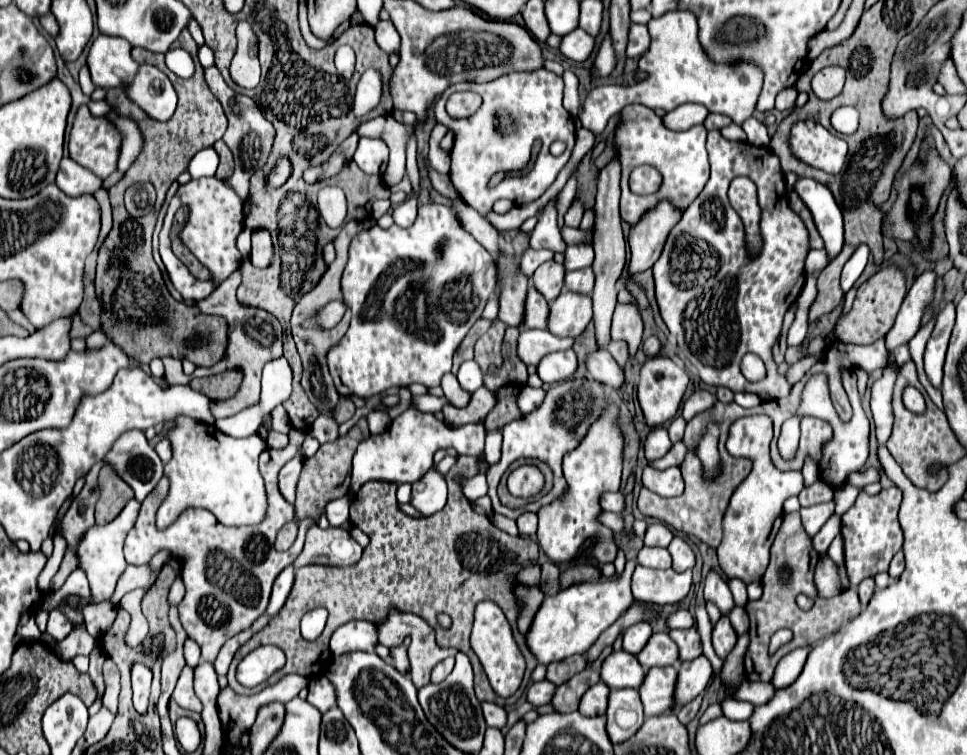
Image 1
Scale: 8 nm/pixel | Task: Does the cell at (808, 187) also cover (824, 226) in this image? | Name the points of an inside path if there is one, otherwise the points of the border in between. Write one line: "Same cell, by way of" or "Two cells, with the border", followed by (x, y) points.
Same cell, by way of (820, 207)

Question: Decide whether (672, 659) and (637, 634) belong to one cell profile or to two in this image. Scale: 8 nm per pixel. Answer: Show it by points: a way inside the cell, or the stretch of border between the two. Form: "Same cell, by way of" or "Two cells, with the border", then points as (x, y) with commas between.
Two cells, with the border (637, 656), (640, 654), (640, 651), (644, 649), (644, 647), (648, 644), (650, 637), (652, 637), (653, 635), (653, 632)

